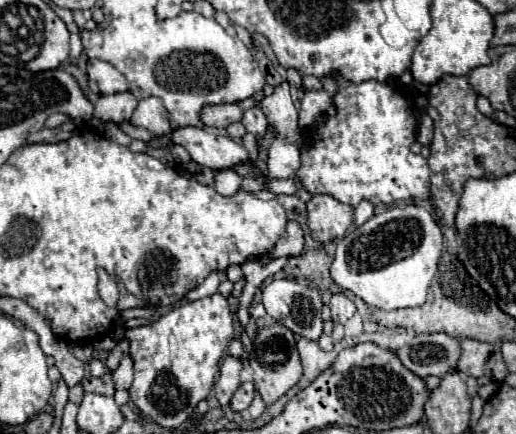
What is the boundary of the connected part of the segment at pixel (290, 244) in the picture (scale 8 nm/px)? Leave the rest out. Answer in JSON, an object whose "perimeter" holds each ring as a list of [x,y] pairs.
{"perimeter":[[[289,221],[285,235],[279,239],[275,249],[271,251],[271,257],[295,257],[303,251],[305,245],[305,233],[299,223]]]}

